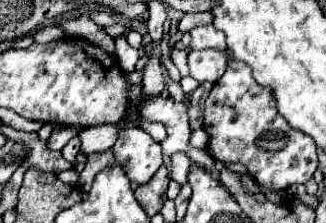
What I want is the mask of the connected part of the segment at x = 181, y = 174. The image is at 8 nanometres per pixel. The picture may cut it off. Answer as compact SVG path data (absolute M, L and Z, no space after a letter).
M175 152L171 156L171 178L177 182L177 184L185 184L187 182L187 176L189 176L189 168L191 168L191 160L185 152Z

